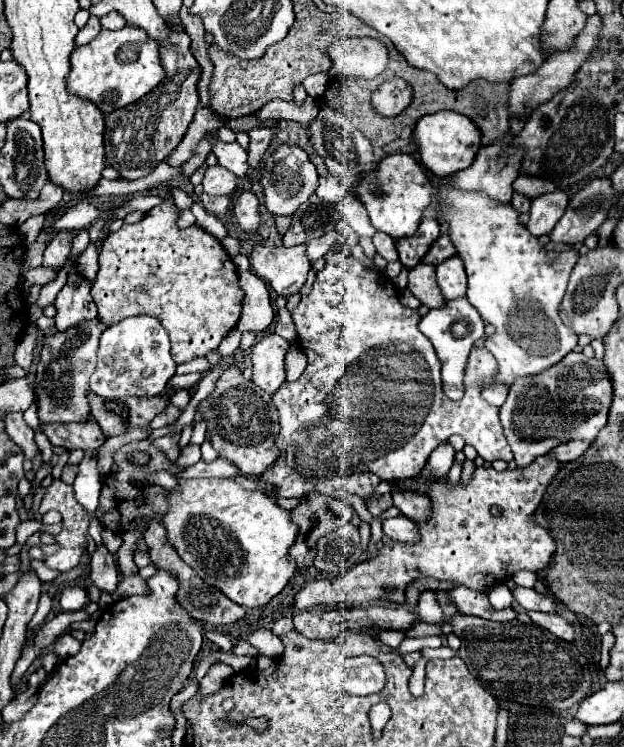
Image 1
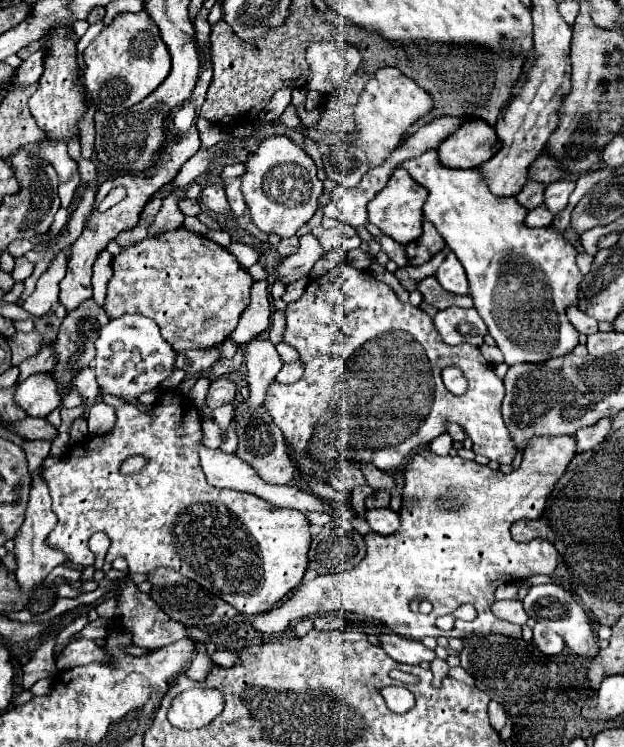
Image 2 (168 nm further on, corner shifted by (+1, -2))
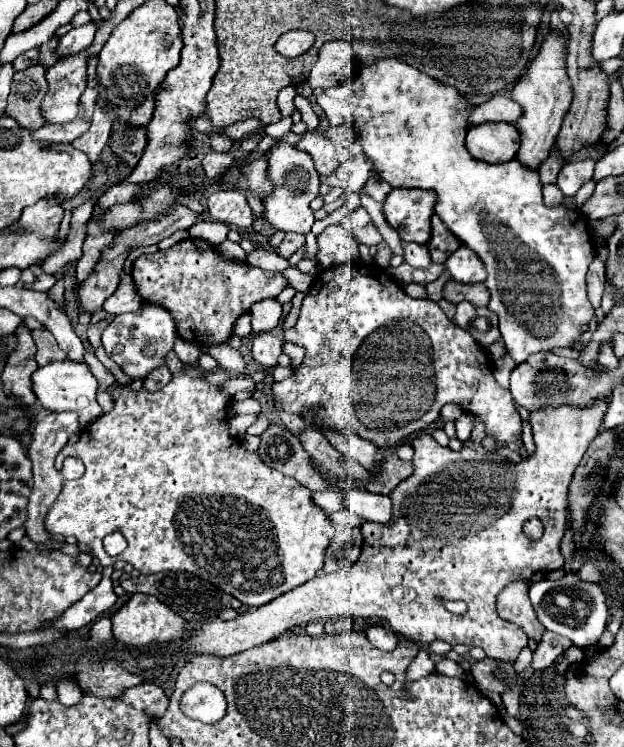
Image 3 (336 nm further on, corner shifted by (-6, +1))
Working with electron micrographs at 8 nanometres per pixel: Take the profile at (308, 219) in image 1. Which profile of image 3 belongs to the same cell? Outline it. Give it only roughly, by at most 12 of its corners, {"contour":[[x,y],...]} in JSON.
{"contour":[[288,232],[278,254],[290,258],[298,248],[304,248],[304,236]]}

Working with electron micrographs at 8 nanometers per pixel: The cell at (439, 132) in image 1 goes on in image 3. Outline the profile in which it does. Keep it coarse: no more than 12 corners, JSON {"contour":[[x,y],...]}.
{"contour":[[512,124],[468,128],[474,160],[502,164],[514,158],[520,136]]}

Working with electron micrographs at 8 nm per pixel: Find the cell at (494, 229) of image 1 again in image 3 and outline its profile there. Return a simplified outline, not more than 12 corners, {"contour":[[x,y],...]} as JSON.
{"contour":[[378,60],[352,82],[364,154],[486,268],[508,354],[594,318],[580,212],[464,148],[472,106]]}

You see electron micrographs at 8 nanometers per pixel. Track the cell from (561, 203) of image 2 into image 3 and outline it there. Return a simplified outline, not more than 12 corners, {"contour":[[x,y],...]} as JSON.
{"contour":[[594,160],[566,162],[558,174],[558,188],[574,196],[592,180]]}

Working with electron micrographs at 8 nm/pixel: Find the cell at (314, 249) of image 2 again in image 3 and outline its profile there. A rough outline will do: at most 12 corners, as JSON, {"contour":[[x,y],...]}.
{"contour":[[342,226],[318,234],[316,262],[322,268],[358,256],[356,238]]}

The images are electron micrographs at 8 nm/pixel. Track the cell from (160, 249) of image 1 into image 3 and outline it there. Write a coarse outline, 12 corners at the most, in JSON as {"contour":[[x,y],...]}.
{"contour":[[200,238],[134,260],[136,294],[178,336],[226,342],[288,284]]}

